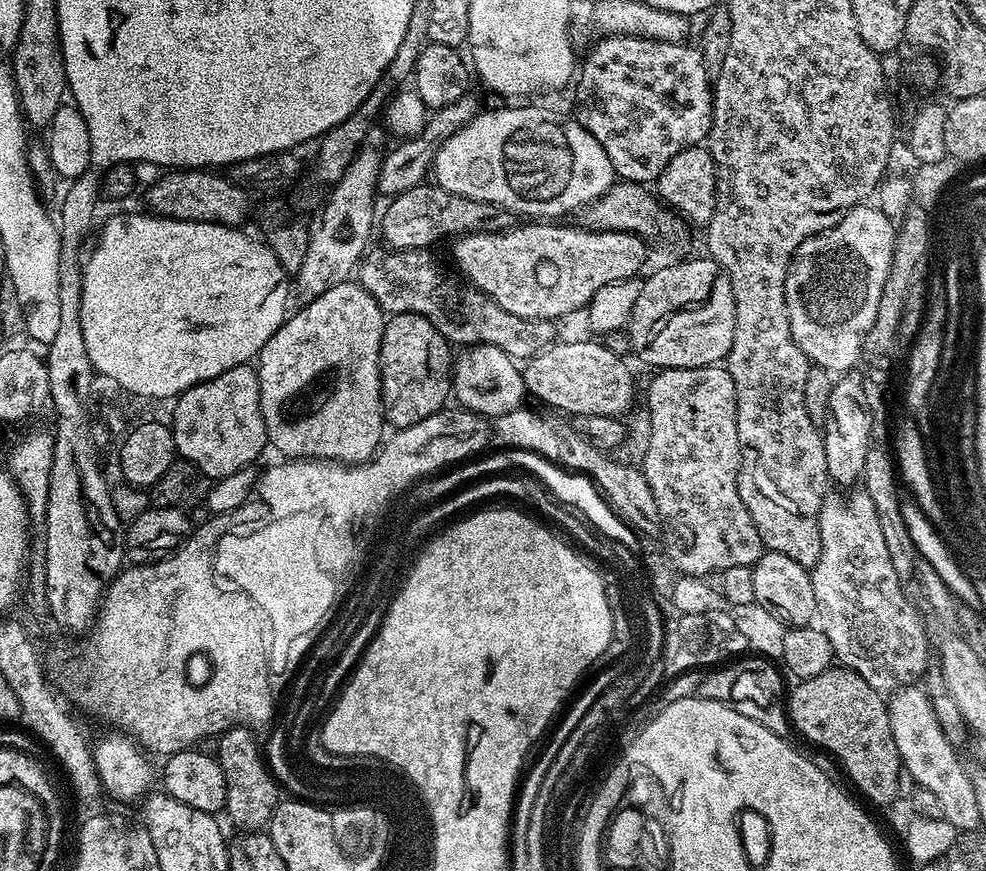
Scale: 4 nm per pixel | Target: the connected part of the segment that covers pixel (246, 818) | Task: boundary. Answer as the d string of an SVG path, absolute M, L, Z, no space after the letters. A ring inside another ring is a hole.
M247 726L231 728L228 732L220 733L220 745L214 749L226 774L226 816L232 819L233 826L240 832L259 832L267 829L281 799L278 781L269 771L261 745L256 745L252 736L255 736L253 729Z

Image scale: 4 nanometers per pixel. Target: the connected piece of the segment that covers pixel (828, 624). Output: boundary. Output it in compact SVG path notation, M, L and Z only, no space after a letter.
M863 490L852 492L848 501L829 495L820 508L820 557L810 570L814 586L816 615L826 638L830 638L833 657L843 667L852 668L881 694L892 694L905 685L915 685L919 676L929 669L928 642L924 626L890 562L879 525L878 514L870 494Z

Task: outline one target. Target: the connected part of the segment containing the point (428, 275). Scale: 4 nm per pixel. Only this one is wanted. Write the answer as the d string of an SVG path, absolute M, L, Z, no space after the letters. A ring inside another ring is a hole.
M431 251L384 252L377 256L369 255L359 265L358 282L375 298L385 313L413 312L425 316L453 345L489 344L517 362L531 360L557 339L557 325L553 321L518 318L502 310L502 306L471 286L464 286L460 296L448 296L452 292L452 284L448 281L447 274L432 261Z

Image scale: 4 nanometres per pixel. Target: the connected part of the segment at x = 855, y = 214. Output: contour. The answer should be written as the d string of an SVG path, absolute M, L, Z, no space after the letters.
M865 202L845 212L840 221L796 248L786 274L786 314L790 334L815 367L844 374L862 360L864 339L874 326L878 302L892 269L897 229L893 217Z

